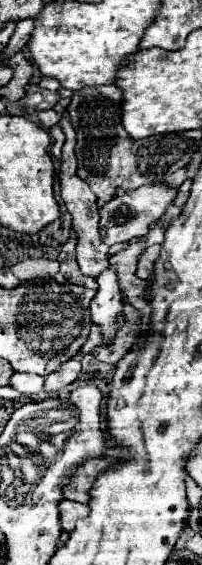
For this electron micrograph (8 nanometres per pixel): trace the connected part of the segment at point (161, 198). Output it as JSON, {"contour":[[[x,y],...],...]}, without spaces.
{"contour":[[[153,185],[153,187],[141,187],[133,193],[119,193],[119,197],[115,197],[113,201],[109,201],[107,205],[103,205],[99,209],[101,221],[99,221],[99,233],[101,233],[101,241],[105,245],[113,245],[113,243],[125,243],[129,239],[139,239],[143,235],[147,235],[149,225],[157,223],[165,209],[173,203],[177,191],[165,185]]]}

